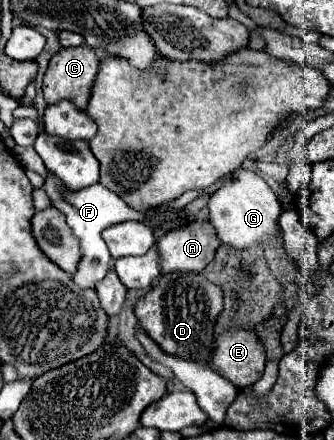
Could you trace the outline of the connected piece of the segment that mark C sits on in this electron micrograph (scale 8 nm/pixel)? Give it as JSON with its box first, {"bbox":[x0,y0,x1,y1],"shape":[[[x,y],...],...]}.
{"bbox":[43,48,99,110],"shape":[[[61,48],[49,62],[43,78],[43,94],[47,104],[55,104],[63,98],[75,102],[77,108],[85,110],[91,86],[97,78],[99,56],[87,48]]]}

